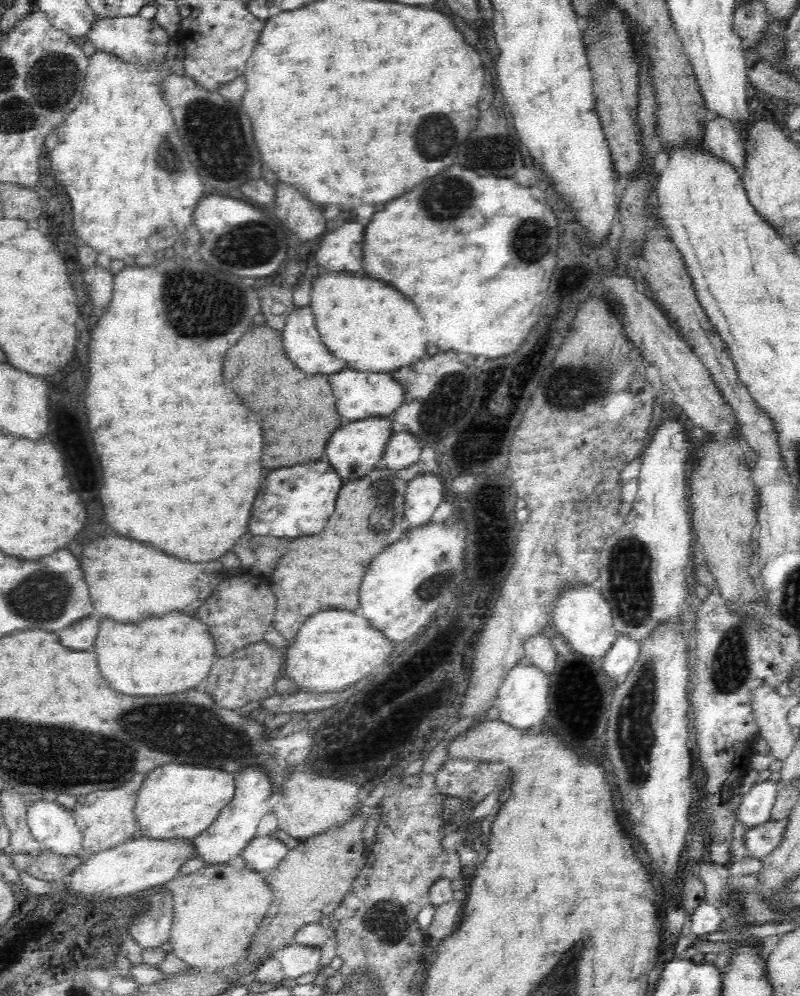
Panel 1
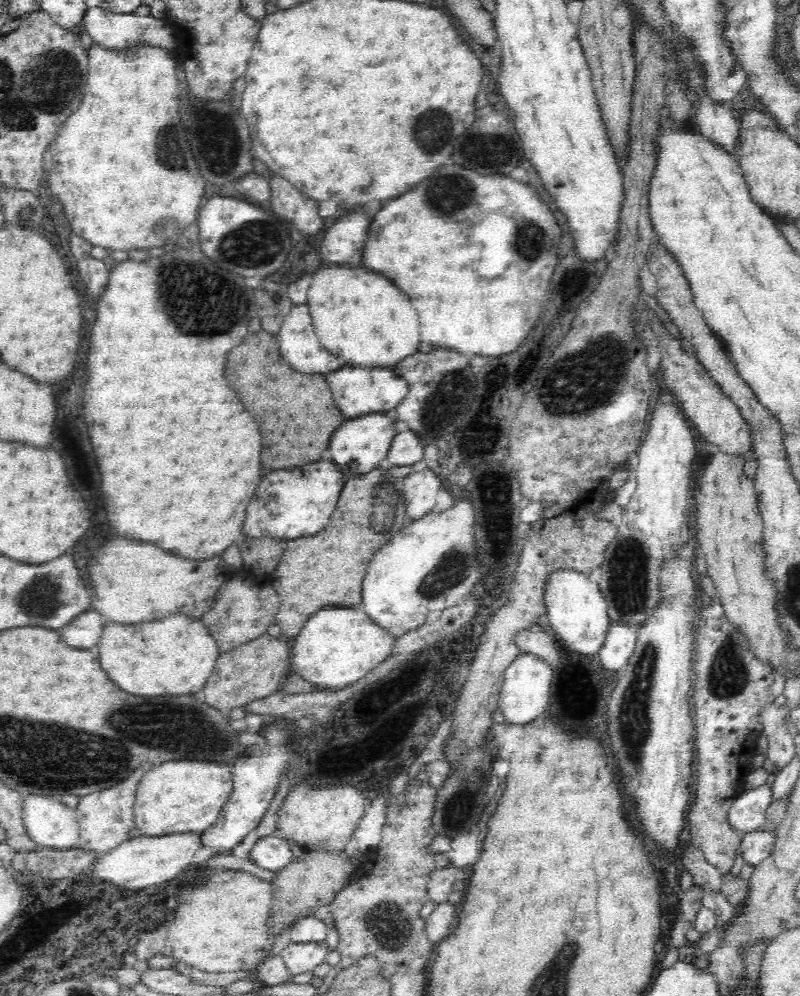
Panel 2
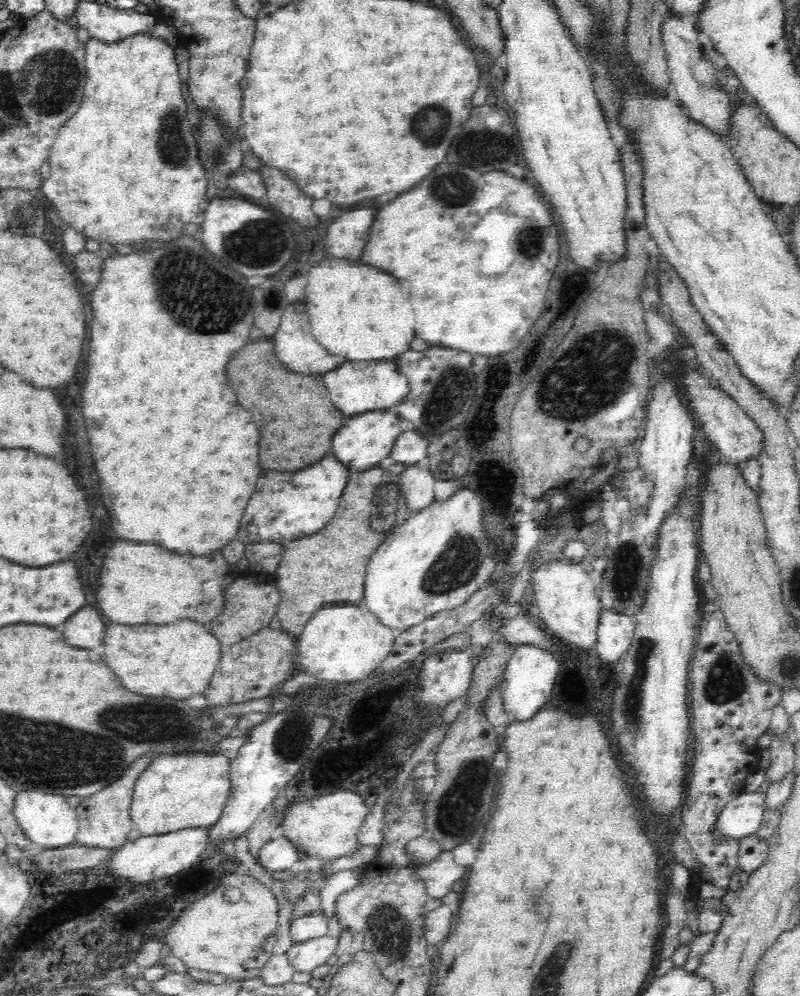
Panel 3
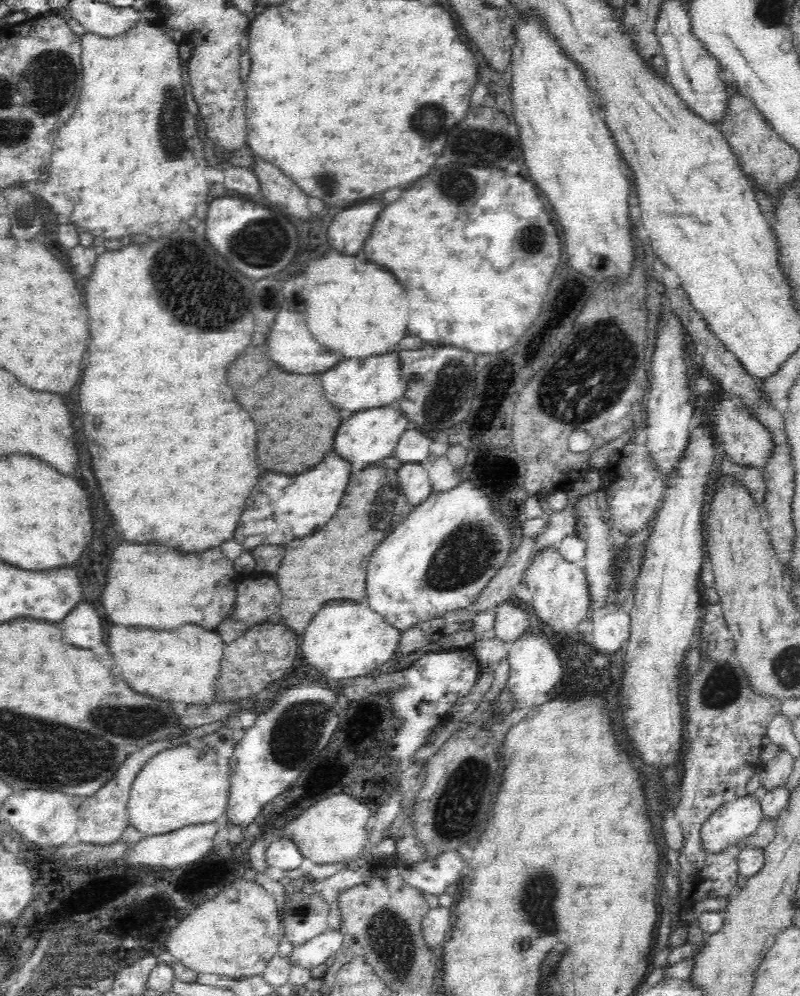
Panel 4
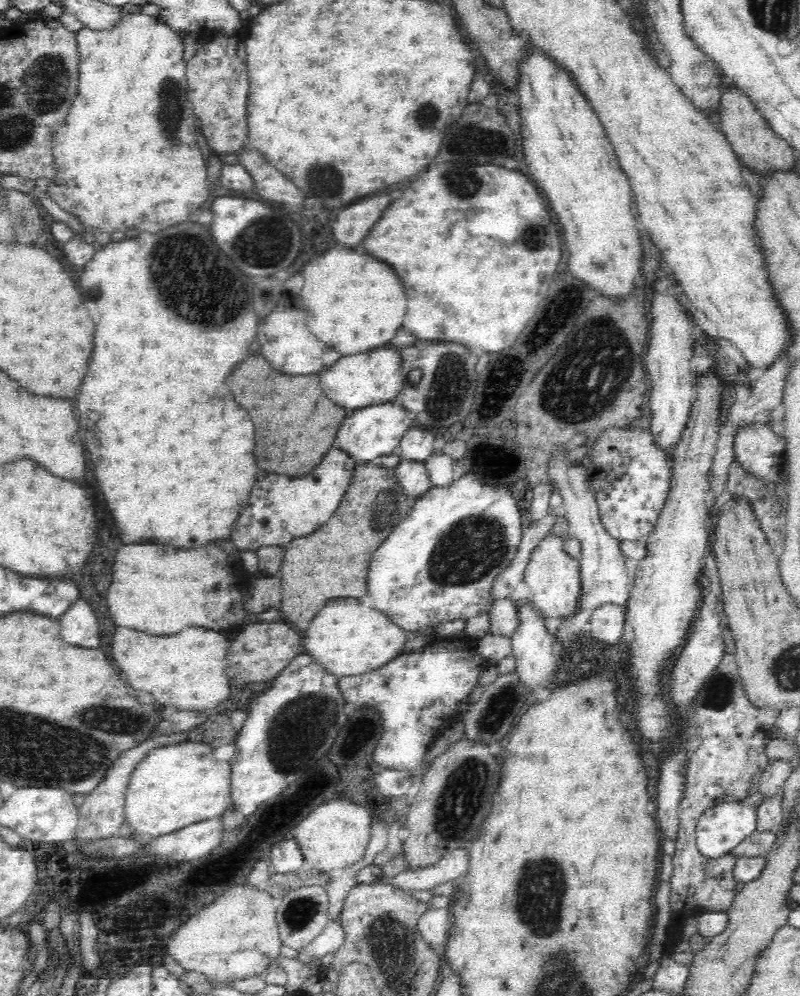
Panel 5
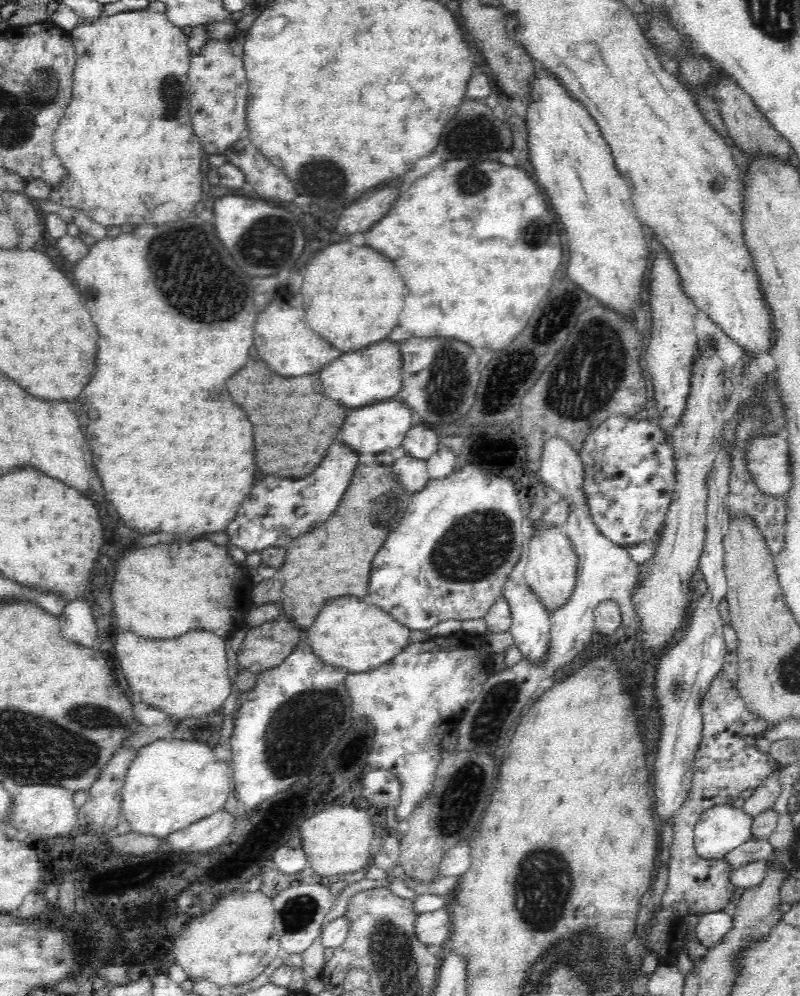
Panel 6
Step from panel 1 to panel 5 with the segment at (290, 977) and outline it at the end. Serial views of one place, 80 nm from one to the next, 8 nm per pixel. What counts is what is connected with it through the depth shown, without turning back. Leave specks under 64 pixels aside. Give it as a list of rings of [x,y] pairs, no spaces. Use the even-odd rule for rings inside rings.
[[[329,922],[312,942],[309,942],[306,947],[297,951],[297,960],[300,964],[310,967],[312,962],[318,962],[326,954],[336,952],[344,944],[344,941],[345,932],[339,922]]]

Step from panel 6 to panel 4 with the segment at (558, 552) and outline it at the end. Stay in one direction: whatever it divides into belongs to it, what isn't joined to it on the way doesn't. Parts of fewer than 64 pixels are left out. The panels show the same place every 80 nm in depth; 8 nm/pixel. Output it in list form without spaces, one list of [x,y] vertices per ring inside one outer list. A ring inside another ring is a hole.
[[[550,546],[536,554],[526,572],[525,582],[532,594],[532,606],[539,622],[548,624],[556,634],[568,636],[572,640],[584,641],[582,624],[586,618],[590,618],[592,610],[590,591],[584,566],[578,563],[570,564],[558,554],[555,547]]]

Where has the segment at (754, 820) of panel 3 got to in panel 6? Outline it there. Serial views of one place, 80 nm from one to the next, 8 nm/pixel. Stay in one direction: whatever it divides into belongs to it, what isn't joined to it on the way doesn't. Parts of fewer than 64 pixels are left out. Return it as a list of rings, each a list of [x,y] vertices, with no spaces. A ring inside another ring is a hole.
[[[717,804],[705,810],[698,818],[694,834],[694,846],[700,857],[708,859],[724,859],[727,852],[734,850],[752,837],[753,818],[744,809],[736,808],[732,804]]]

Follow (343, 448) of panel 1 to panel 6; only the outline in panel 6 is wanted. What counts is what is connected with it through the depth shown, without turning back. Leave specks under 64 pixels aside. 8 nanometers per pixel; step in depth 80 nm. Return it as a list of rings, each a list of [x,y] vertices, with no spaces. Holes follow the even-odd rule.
[[[392,399],[371,404],[369,407],[356,408],[344,420],[344,426],[338,436],[342,438],[344,446],[348,446],[362,460],[368,461],[374,455],[394,450],[402,444],[405,434],[412,428],[412,414],[413,412],[402,401]]]

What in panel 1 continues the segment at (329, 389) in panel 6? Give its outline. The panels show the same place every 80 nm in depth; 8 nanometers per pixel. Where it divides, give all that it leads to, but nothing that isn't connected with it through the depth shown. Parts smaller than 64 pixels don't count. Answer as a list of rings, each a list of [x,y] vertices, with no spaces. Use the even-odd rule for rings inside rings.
[[[346,368],[330,376],[330,386],[336,398],[338,414],[348,423],[364,419],[393,418],[395,410],[400,408],[404,400],[402,385],[391,377],[391,373],[386,372],[360,372]]]

